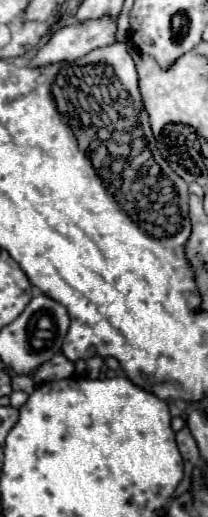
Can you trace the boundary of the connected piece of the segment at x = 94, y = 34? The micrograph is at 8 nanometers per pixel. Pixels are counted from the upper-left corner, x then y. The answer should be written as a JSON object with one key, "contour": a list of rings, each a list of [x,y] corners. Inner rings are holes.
{"contour":[[[102,16],[60,28],[50,38],[50,42],[42,50],[38,50],[38,54],[32,58],[30,64],[46,66],[62,60],[72,62],[92,52],[94,48],[116,44],[118,42],[116,30],[118,30],[118,18],[112,16]]]}

